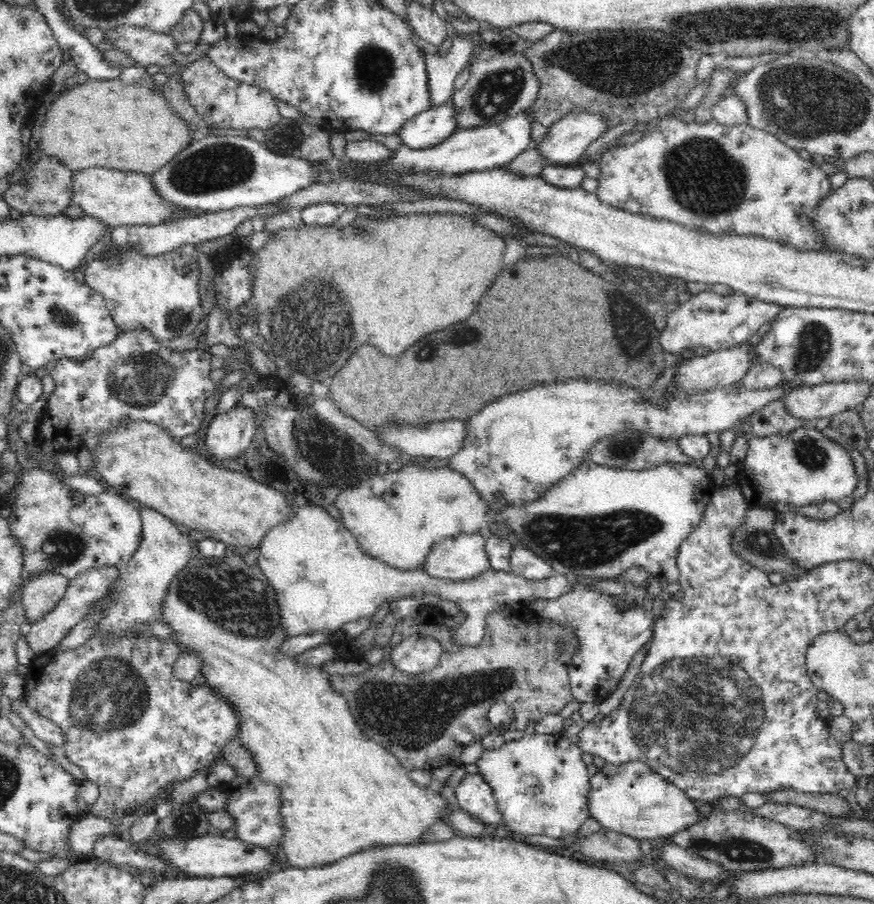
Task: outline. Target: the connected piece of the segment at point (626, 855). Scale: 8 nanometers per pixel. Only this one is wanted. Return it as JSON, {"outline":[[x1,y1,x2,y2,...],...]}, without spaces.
{"outline":[[602,828,578,838,573,850,579,850,584,856,596,859,600,864,609,864,615,860,634,863,642,855,639,839]]}

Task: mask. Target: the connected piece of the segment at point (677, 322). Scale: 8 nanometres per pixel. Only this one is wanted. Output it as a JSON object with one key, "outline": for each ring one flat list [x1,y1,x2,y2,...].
{"outline":[[705,289,691,295,688,301,678,303,677,308,661,323,660,342,666,352,675,354,684,348,694,349,698,346,708,348,710,353,742,346,760,330,760,326,772,322,782,307,784,306,762,302,742,293,720,295,712,289]]}

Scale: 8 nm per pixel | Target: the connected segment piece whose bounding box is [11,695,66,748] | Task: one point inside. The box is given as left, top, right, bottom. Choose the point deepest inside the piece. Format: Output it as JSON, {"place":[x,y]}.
{"place":[43,728]}

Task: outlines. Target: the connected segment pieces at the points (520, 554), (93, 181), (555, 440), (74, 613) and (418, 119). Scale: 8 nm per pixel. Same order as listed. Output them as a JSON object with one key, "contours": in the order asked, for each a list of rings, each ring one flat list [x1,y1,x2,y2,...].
{"contours":[[[514,542,510,556,511,573,527,580,540,581,551,578,555,570,545,560,536,556,518,542]],[[90,168,74,173,72,200,86,215,100,219,110,226,156,225,168,223,172,214,181,208,162,198,150,176,140,172,118,171,108,168]],[[584,378,580,380,572,380,570,384,548,384,548,386,536,386,532,390,522,390,522,392,514,392,512,396,504,396,502,400,498,402,492,402,490,406,486,406,482,412,478,412,476,416,470,418,470,426,468,426,468,438,464,442,464,446,460,448,460,452,456,452,452,458,448,459,448,464,446,466,450,467,456,472,462,473,470,482,476,487,476,491,488,501,488,505,492,509,499,511,504,505,523,505,524,503,529,503,530,501,535,501,539,496,542,496,546,489,554,486,563,476,566,476,569,472,575,471,585,460,585,454,591,446,597,440,604,437,609,437,615,435,616,433,622,431,648,431,656,437,662,439,674,438,678,440,681,436,686,436,689,434,705,435,707,432,722,432,723,430,735,429,737,424,744,419,747,419,748,415,753,412,758,412,763,409,769,402,775,401,776,399,781,400,786,388,792,389,791,386,778,385,774,388,764,388,764,390,752,390,751,388,742,388,740,384,734,384,730,386,724,386,724,388,714,388,714,390,706,390,706,392,698,392,698,394,683,394,683,392,677,392,673,388,669,388,666,391,665,397,667,399,667,407,665,409,660,409,656,407,653,403,649,402,646,396,640,395,642,388,632,388,631,386,624,385,606,385,600,382,588,382]],[[101,566,89,568,76,579,70,580,65,596,61,602,45,618,42,618,40,622,34,623,27,634,25,640,32,652,40,656,52,651,54,648,58,648,60,642,66,638,68,631,88,617,90,608,98,602,98,599,102,599,110,592,118,578,118,568]],[[452,98,440,107,420,112,397,133,402,145,414,149,430,148,446,140,458,130]]]}

